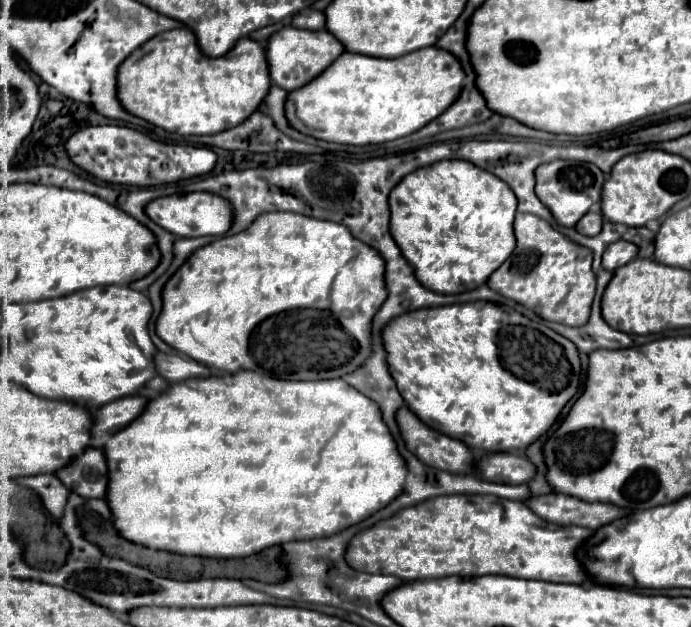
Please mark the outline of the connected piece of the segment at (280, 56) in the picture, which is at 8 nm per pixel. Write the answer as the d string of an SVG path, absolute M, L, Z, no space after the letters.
M285 26L279 32L271 34L267 40L267 62L271 64L271 82L287 92L297 90L311 82L315 76L319 76L341 52L343 52L341 42L327 30L311 32Z

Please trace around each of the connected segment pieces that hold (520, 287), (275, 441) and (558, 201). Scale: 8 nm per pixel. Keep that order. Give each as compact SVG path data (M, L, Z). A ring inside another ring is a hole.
M517 214L513 228L517 246L511 258L489 276L487 286L517 304L531 308L543 320L565 326L585 324L595 296L595 274L591 270L593 252L575 244L533 214Z
M243 370L237 374L227 376L207 376L195 378L185 382L171 384L161 396L153 398L147 404L147 412L117 432L107 440L105 448L107 460L107 504L113 514L113 524L119 534L135 544L143 544L155 550L167 550L187 556L205 556L205 558L241 558L261 552L273 544L285 544L291 540L305 540L305 538L323 538L331 536L351 524L361 522L363 518L371 516L379 508L387 506L399 492L409 476L403 458L397 452L397 446L381 420L379 406L373 400L367 400L361 392L355 392L347 382L339 380L313 380L313 382L293 382L293 380L279 380L263 374L255 374L251 370Z
M553 160L553 162L541 164L535 170L535 182L537 182L535 194L551 210L557 224L571 228L595 202L601 200L601 188L603 188L605 176L595 164L575 162L575 160Z

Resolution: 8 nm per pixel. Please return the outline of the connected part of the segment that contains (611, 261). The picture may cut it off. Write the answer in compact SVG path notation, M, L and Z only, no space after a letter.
M617 240L603 254L603 268L613 272L613 270L625 266L627 262L631 262L635 256L637 256L637 246L635 244L625 242L625 240Z

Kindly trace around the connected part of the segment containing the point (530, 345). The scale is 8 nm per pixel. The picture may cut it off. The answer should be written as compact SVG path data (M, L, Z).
M479 300L423 308L391 320L381 330L381 338L391 378L407 408L433 430L463 440L477 452L525 450L557 420L567 400L581 388L581 360L575 344L509 306Z

